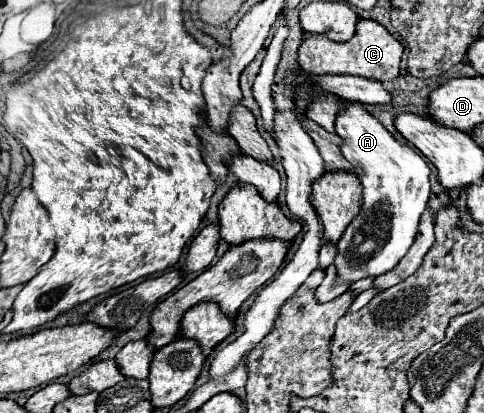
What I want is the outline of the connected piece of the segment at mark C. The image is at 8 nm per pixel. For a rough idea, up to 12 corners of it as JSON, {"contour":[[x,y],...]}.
{"contour":[[359,19],[337,43],[303,35],[309,75],[399,77],[405,47],[381,23]]}

